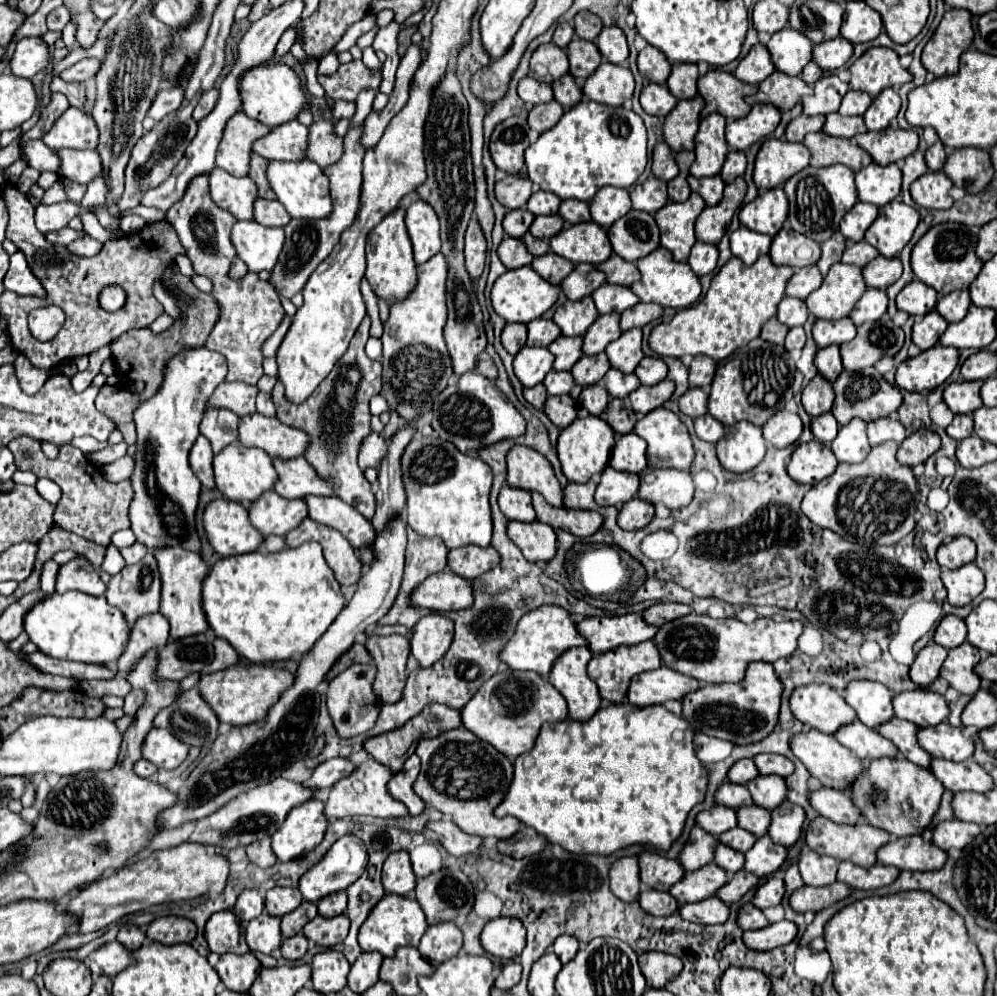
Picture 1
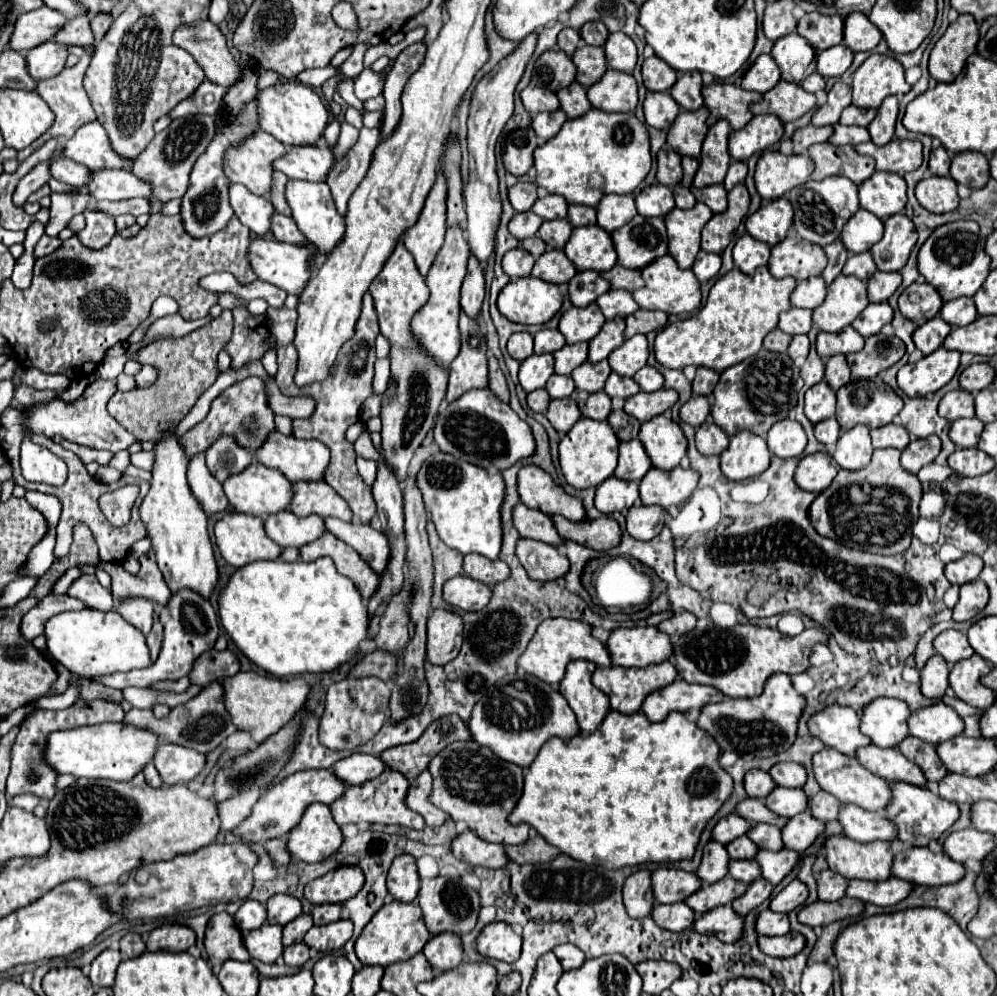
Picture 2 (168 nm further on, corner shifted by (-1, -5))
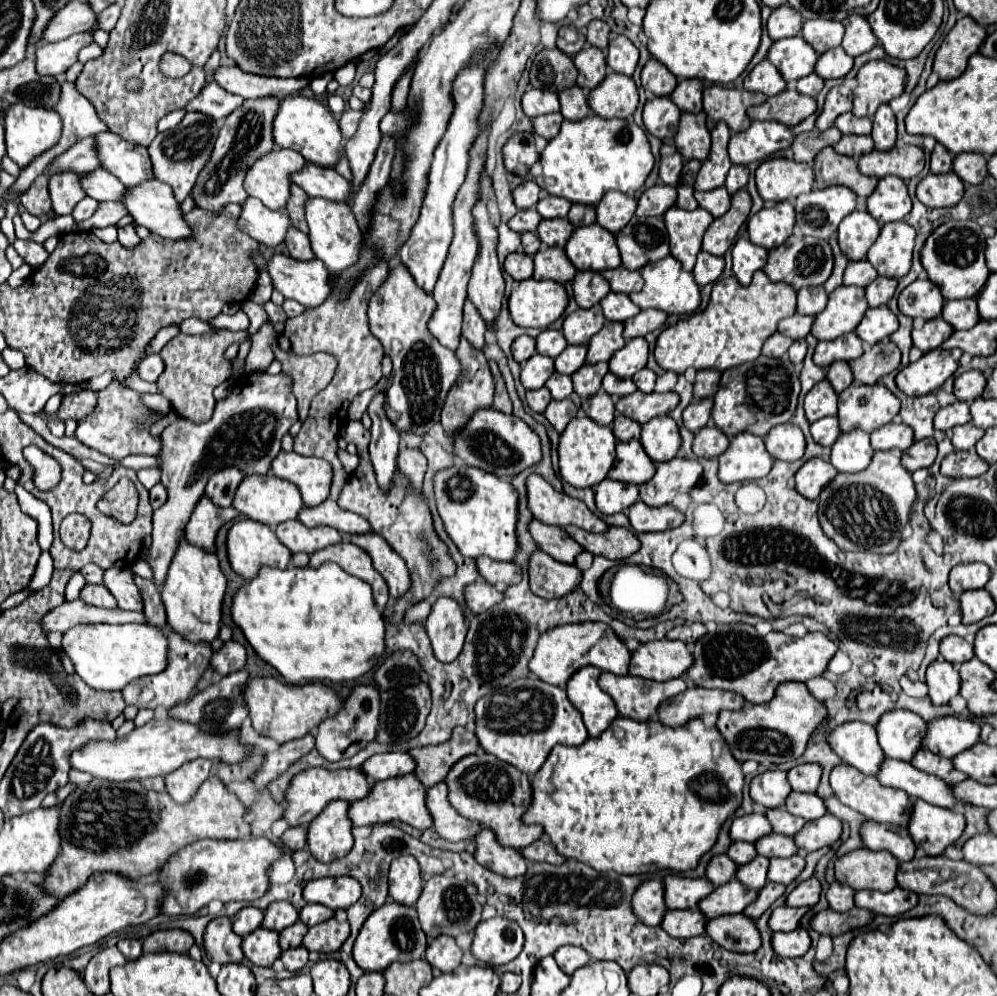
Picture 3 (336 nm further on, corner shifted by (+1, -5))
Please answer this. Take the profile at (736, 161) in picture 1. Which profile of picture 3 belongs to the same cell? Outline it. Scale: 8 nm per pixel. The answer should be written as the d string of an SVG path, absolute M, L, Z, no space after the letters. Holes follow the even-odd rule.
M733 165L729 175L727 175L727 181L725 181L725 187L729 191L729 195L735 195L739 189L743 189L749 181L749 169L745 165Z

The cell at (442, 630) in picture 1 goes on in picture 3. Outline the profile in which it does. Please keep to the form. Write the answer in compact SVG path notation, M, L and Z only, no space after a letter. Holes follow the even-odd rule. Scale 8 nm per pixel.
M439 597L431 607L425 629L431 639L433 653L441 663L451 663L461 653L467 635L467 625L463 619L463 609L451 597Z

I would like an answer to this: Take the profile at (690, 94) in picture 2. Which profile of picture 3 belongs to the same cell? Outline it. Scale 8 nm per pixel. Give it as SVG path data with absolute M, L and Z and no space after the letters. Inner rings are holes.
M683 79L679 81L679 85L675 87L675 91L671 93L673 103L685 113L699 113L701 111L701 91L703 91L703 83L697 79Z

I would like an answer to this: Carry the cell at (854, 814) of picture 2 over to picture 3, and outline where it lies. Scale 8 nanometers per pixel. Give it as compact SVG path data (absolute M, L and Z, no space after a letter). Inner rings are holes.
M865 821L861 825L861 837L865 847L871 851L889 851L899 861L911 861L915 857L917 847L905 827Z

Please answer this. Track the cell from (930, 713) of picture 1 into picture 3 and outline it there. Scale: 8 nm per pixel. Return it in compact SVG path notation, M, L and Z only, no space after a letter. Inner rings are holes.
M937 717L929 723L923 747L941 757L953 759L979 743L979 731L981 727L975 721L961 717Z

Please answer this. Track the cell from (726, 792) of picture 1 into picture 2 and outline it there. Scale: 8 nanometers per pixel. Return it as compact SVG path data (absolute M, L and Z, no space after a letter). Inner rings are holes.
M745 797L743 801L737 803L737 815L741 815L743 819L751 821L751 823L771 823L771 825L777 825L777 827L783 827L787 823L785 817L779 817L775 813L771 813L763 799L751 799L751 797Z

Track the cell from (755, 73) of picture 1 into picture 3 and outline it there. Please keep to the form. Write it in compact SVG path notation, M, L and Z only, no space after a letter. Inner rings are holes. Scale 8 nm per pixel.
M763 59L743 81L743 87L747 91L757 91L763 93L767 97L777 95L781 91L787 89L785 79L781 77L781 73L777 71L777 67L773 63L769 63L767 59Z

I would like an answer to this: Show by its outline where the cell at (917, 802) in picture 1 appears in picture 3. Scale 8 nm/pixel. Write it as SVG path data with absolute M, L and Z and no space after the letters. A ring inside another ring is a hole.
M913 801L913 819L909 821L909 833L919 849L929 857L939 857L949 845L953 845L965 829L963 813L945 811L925 801Z

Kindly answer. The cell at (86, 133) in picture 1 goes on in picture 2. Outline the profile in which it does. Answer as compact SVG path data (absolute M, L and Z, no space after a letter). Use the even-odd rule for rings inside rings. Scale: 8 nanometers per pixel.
M97 121L79 127L75 135L63 143L61 153L63 157L91 169L121 169L129 165L127 159L119 159L119 155L115 155L105 129Z

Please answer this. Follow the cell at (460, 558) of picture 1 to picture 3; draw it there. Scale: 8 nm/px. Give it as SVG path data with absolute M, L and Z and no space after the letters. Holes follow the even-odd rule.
M477 557L481 577L493 585L513 585L521 581L521 567L511 561L495 561L491 557Z

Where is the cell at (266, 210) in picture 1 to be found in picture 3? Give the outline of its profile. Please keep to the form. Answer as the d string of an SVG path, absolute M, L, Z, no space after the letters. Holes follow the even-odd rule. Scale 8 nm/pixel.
M295 227L289 229L285 245L287 245L289 255L293 259L299 259L299 261L311 261L311 259L315 259L313 251L311 251L311 245L309 245L309 237L305 233L301 233L299 229L295 229Z

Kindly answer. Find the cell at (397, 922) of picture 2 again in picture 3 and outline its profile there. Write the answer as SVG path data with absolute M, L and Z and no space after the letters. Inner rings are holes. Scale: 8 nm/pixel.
M393 901L373 911L369 919L363 923L353 947L353 959L363 971L385 971L393 961L409 963L415 959L423 959L425 949L427 949L427 935L419 925L417 911L413 907L405 907Z

